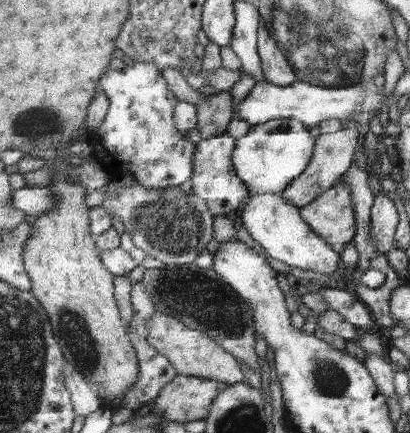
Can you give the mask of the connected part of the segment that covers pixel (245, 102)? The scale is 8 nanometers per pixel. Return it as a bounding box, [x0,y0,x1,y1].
[232,80,383,138]

